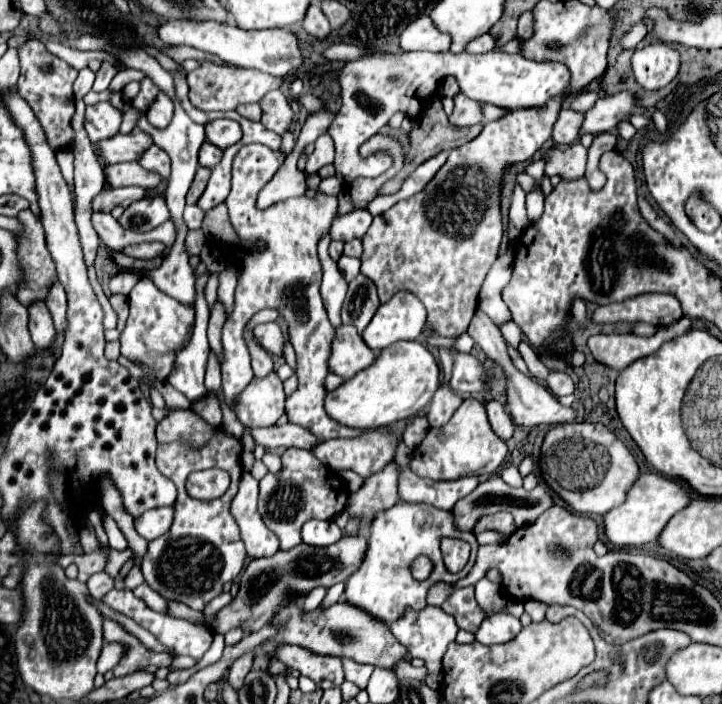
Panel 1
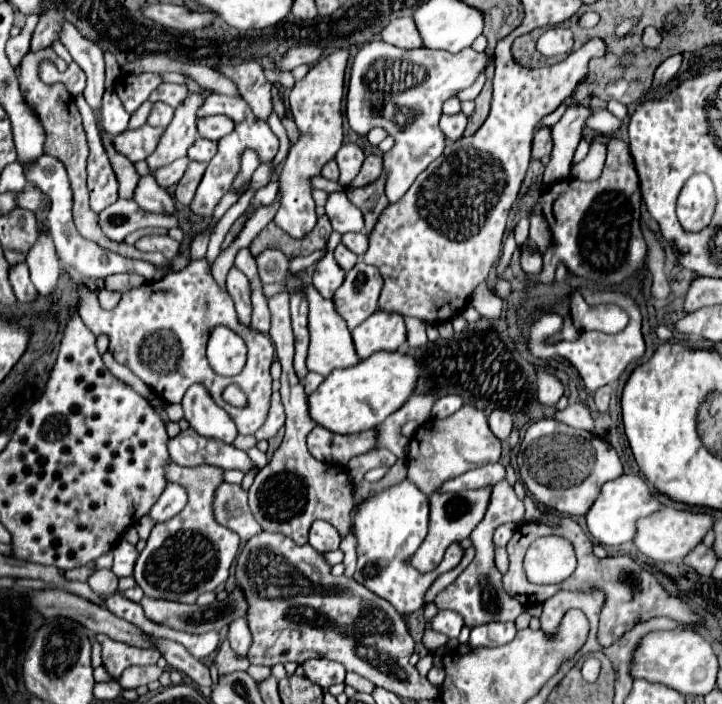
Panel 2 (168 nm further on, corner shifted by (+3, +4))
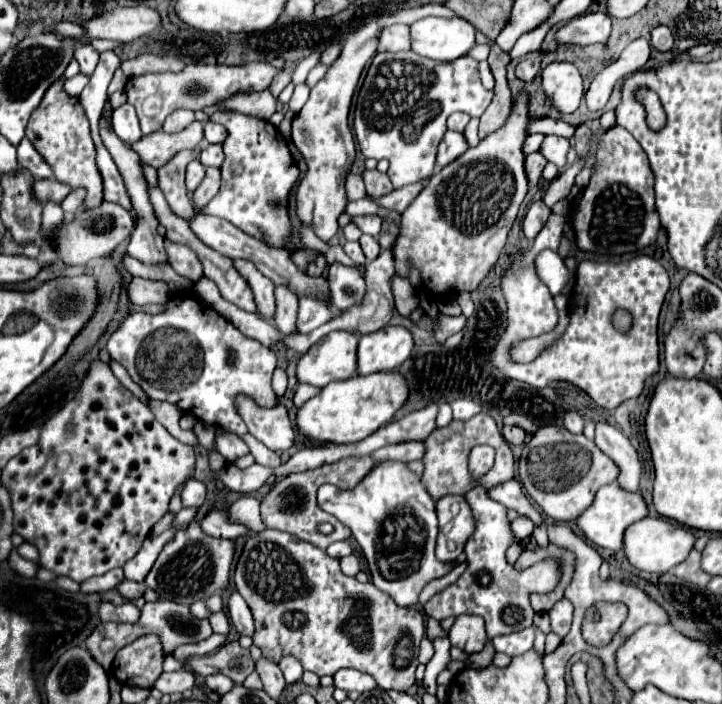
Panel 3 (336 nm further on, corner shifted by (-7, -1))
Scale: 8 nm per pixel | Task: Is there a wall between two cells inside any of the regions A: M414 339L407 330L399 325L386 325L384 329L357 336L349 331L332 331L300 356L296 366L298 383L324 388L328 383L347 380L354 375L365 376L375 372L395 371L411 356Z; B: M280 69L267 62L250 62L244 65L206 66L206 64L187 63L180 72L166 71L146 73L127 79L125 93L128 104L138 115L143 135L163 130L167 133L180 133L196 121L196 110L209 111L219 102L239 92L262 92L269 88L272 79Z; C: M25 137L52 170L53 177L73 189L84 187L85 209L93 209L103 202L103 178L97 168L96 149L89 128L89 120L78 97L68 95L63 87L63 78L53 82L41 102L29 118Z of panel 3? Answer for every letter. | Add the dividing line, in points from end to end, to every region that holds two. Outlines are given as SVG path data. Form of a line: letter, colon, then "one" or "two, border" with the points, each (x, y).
A: two, border (358, 336), (355, 356), (356, 374)
B: two, border (194, 111), (187, 108), (175, 109), (163, 122), (163, 129)
C: one

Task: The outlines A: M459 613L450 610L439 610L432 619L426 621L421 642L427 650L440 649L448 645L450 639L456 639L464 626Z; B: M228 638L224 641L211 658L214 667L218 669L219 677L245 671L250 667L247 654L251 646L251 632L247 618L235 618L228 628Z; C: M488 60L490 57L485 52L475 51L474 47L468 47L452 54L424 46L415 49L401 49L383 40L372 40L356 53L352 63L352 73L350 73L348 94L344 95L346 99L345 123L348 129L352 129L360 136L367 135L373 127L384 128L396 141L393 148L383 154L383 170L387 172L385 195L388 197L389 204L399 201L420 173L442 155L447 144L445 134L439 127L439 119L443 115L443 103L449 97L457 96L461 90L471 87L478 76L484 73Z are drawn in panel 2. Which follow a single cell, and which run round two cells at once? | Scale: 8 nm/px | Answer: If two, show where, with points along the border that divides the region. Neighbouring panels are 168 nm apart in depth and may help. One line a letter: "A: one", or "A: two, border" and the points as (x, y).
A: two, border (426, 625), (435, 632), (446, 634), (450, 638)
B: two, border (227, 639), (229, 646), (235, 653), (239, 657), (246, 658)
C: one

